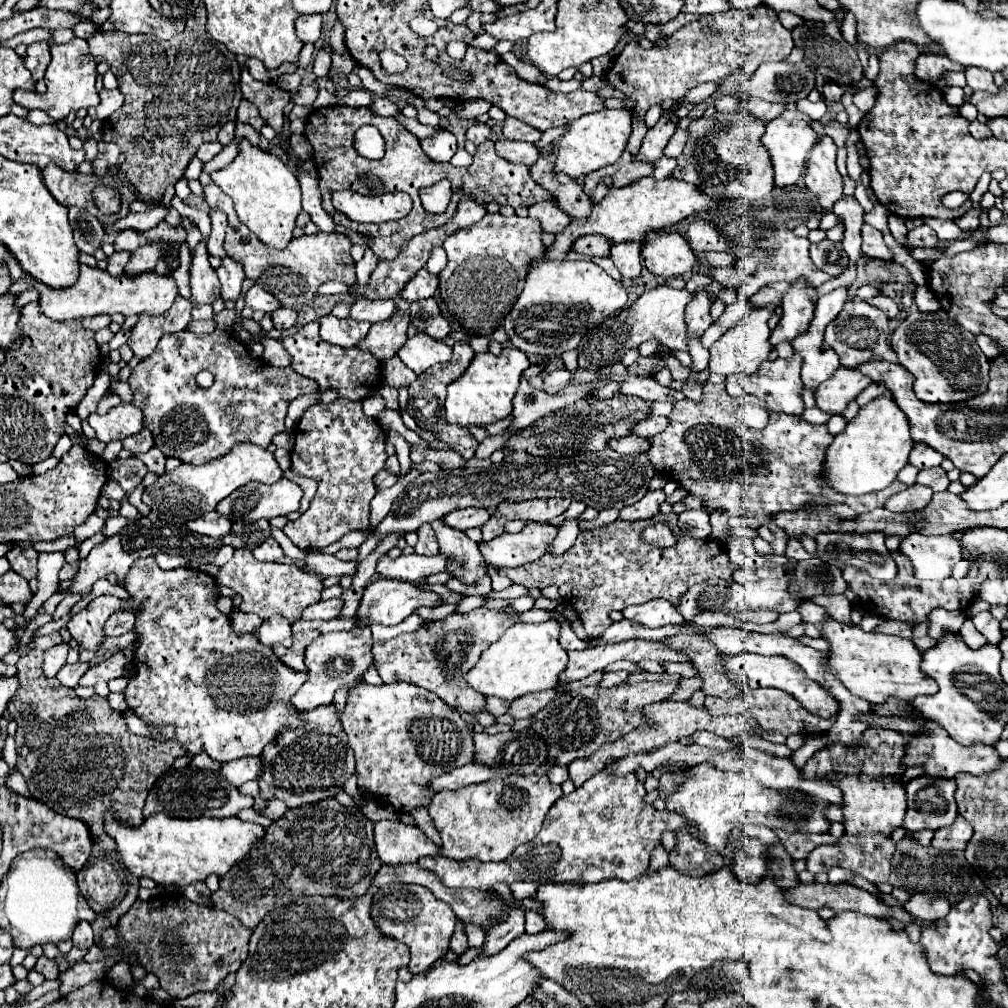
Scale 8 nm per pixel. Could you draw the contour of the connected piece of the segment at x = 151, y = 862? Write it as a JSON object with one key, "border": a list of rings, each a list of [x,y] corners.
{"border":[[[109,814],[107,834],[117,842],[117,852],[133,876],[153,878],[159,886],[189,886],[193,882],[205,882],[209,874],[223,878],[233,866],[247,864],[253,846],[265,836],[265,828],[239,818],[181,820],[167,814],[155,814],[139,828],[129,828],[121,826]]]}

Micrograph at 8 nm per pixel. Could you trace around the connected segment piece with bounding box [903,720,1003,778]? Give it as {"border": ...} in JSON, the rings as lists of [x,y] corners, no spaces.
{"border":[[[925,720],[925,734],[913,736],[911,744],[907,746],[907,754],[903,762],[907,766],[923,766],[925,772],[933,778],[955,778],[959,772],[971,776],[983,776],[995,772],[1003,760],[993,746],[961,746],[941,726]]]}

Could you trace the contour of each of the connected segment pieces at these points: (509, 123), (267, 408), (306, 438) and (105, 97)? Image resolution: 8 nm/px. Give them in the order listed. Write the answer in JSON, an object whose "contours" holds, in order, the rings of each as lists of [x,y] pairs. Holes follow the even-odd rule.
{"contours":[[[[507,116],[503,122],[503,136],[507,140],[525,140],[525,142],[535,144],[541,138],[541,134],[543,134],[541,130],[537,130],[537,128],[517,120],[517,118],[511,118],[511,116]]],[[[225,308],[215,316],[217,328],[213,334],[193,334],[189,330],[165,334],[159,340],[155,352],[133,368],[129,376],[129,384],[133,388],[133,404],[145,414],[145,426],[151,430],[155,446],[165,456],[179,458],[187,464],[205,464],[213,458],[229,454],[231,448],[241,442],[267,448],[273,436],[285,430],[285,414],[289,402],[301,394],[317,392],[317,384],[297,376],[293,368],[275,368],[263,360],[251,358],[247,346],[231,336],[229,326],[235,322],[235,318],[237,312]],[[201,370],[213,372],[215,382],[211,388],[199,388],[195,384],[195,376]]],[[[337,398],[329,404],[317,402],[317,404],[309,406],[295,428],[295,446],[291,450],[291,462],[293,462],[291,468],[299,476],[313,478],[317,482],[317,494],[311,500],[311,506],[305,514],[301,514],[297,520],[285,524],[283,532],[289,536],[289,540],[295,546],[299,546],[301,550],[307,550],[311,546],[327,548],[329,544],[337,542],[341,536],[345,536],[351,530],[367,530],[371,500],[377,494],[373,476],[385,468],[385,460],[387,460],[387,454],[385,454],[383,428],[379,426],[379,422],[375,418],[363,414],[361,402]]],[[[101,90],[101,104],[97,108],[91,108],[89,114],[97,120],[107,120],[115,110],[123,106],[123,94],[119,90]]]]}

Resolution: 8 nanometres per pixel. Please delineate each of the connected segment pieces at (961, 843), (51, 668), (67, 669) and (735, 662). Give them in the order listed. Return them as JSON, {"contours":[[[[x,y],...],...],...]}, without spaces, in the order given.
{"contours":[[[[957,816],[957,822],[953,826],[949,826],[949,830],[935,832],[931,846],[937,850],[945,850],[945,852],[947,850],[965,850],[971,836],[973,836],[973,826],[965,818]]],[[[55,646],[55,648],[51,648],[51,650],[45,650],[45,654],[43,654],[43,670],[45,670],[45,676],[49,676],[49,672],[53,674],[53,672],[57,672],[57,668],[63,664],[63,658],[59,658],[59,656],[55,656],[55,652],[59,652],[59,646]]],[[[75,662],[75,664],[65,664],[57,678],[63,686],[69,686],[69,688],[75,688],[79,684],[79,678],[89,670],[89,662]]],[[[743,652],[743,654],[737,654],[737,656],[725,656],[723,660],[723,666],[729,674],[733,674],[735,678],[741,678],[743,676],[743,670],[747,674],[747,688],[753,690],[753,688],[779,688],[787,694],[791,694],[797,702],[801,702],[801,706],[805,710],[809,710],[811,714],[817,714],[821,718],[837,718],[837,712],[839,712],[839,702],[827,692],[823,690],[817,682],[809,680],[803,672],[801,666],[797,666],[795,662],[791,662],[789,658],[783,658],[783,656],[759,656],[759,654],[751,654],[751,652]]]]}

